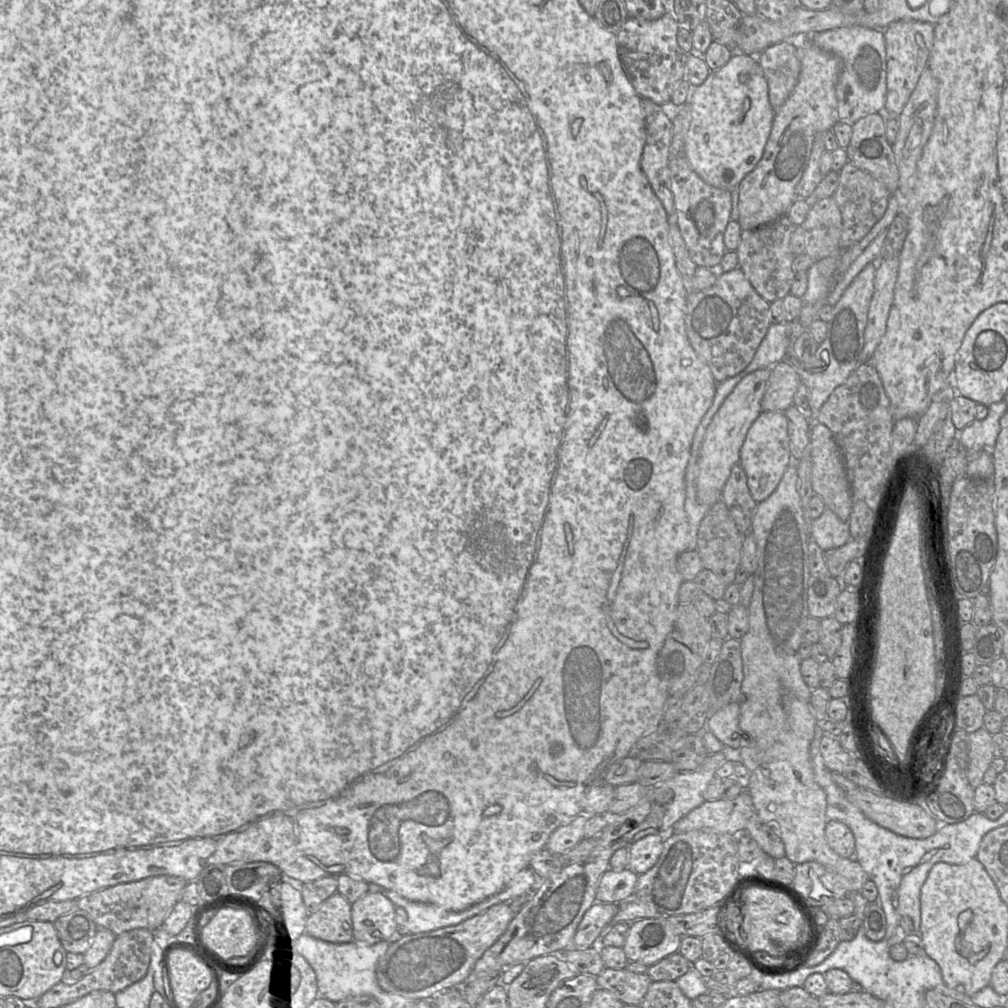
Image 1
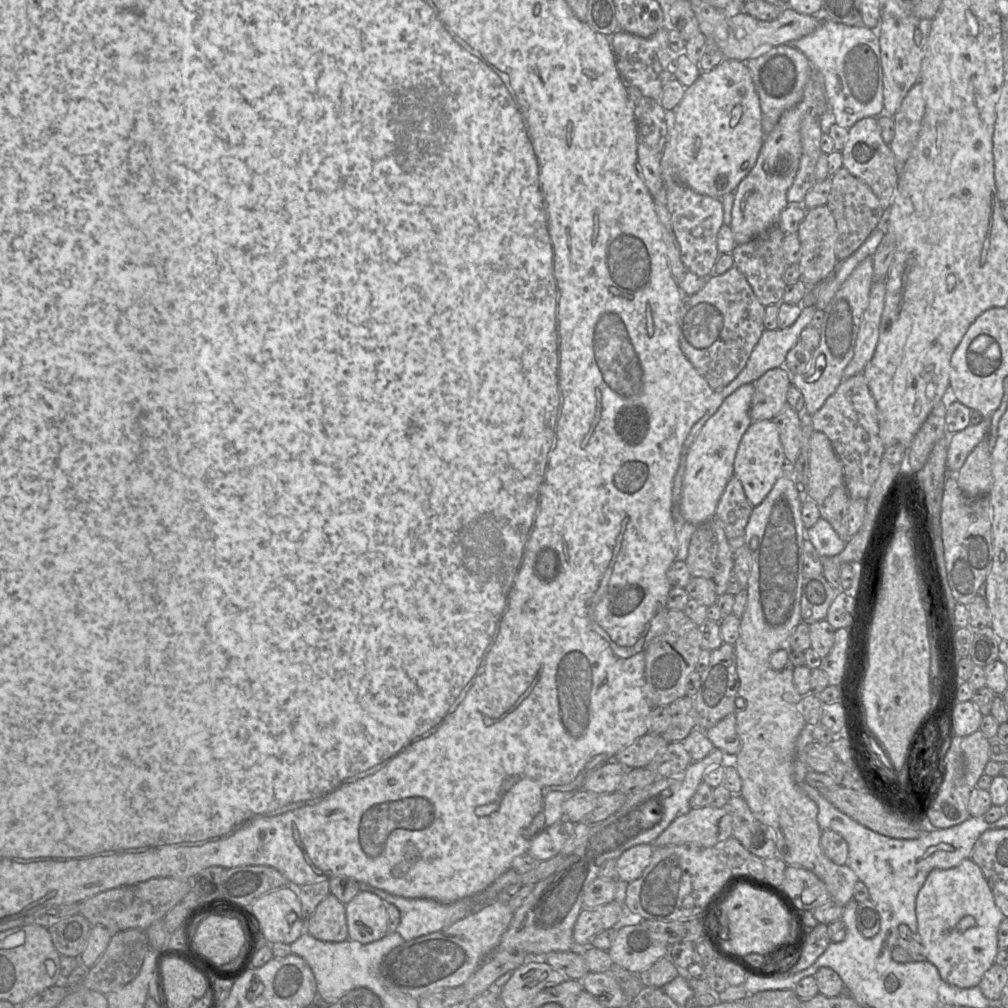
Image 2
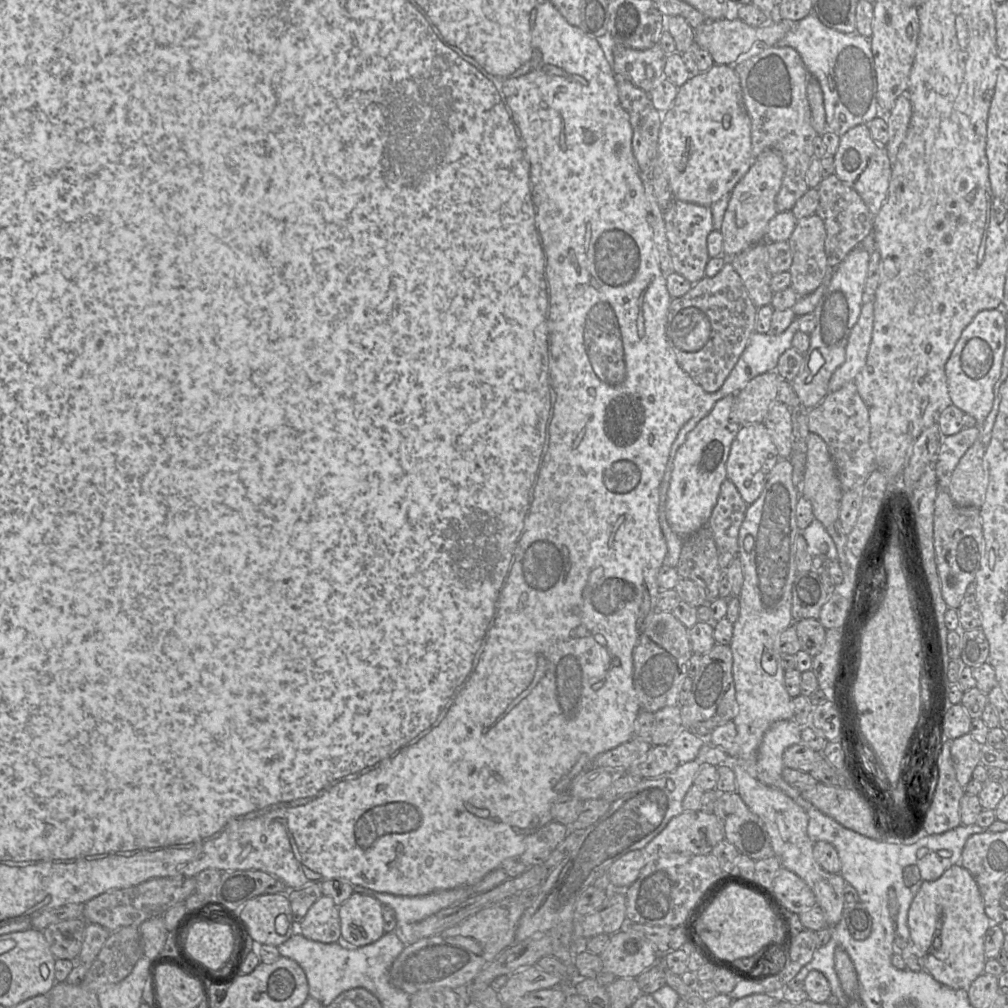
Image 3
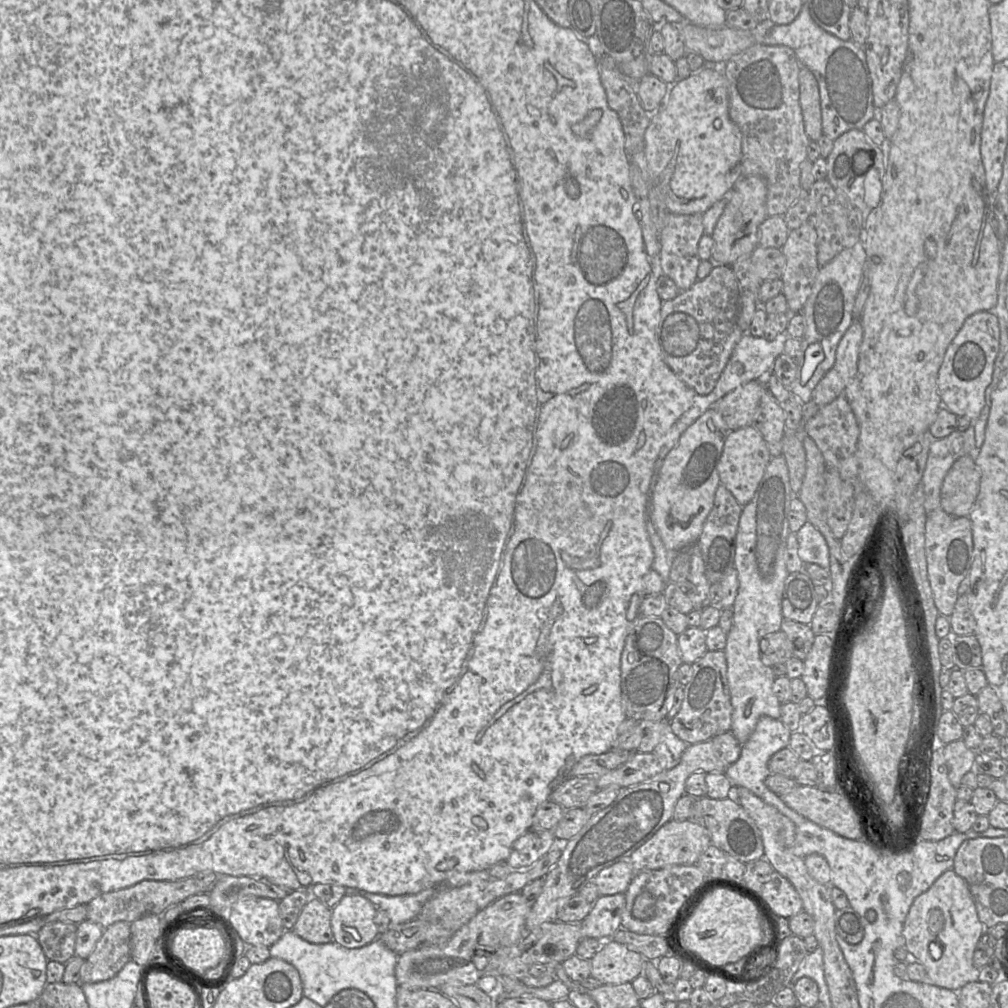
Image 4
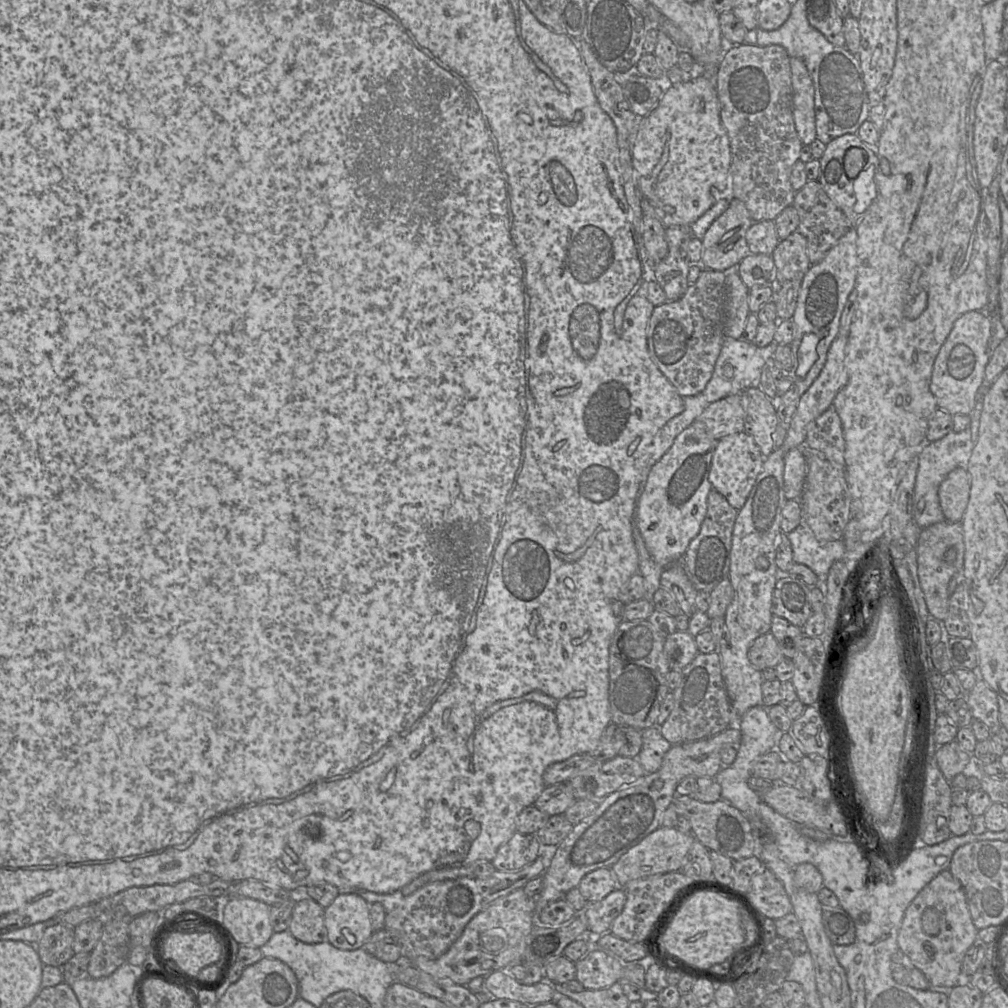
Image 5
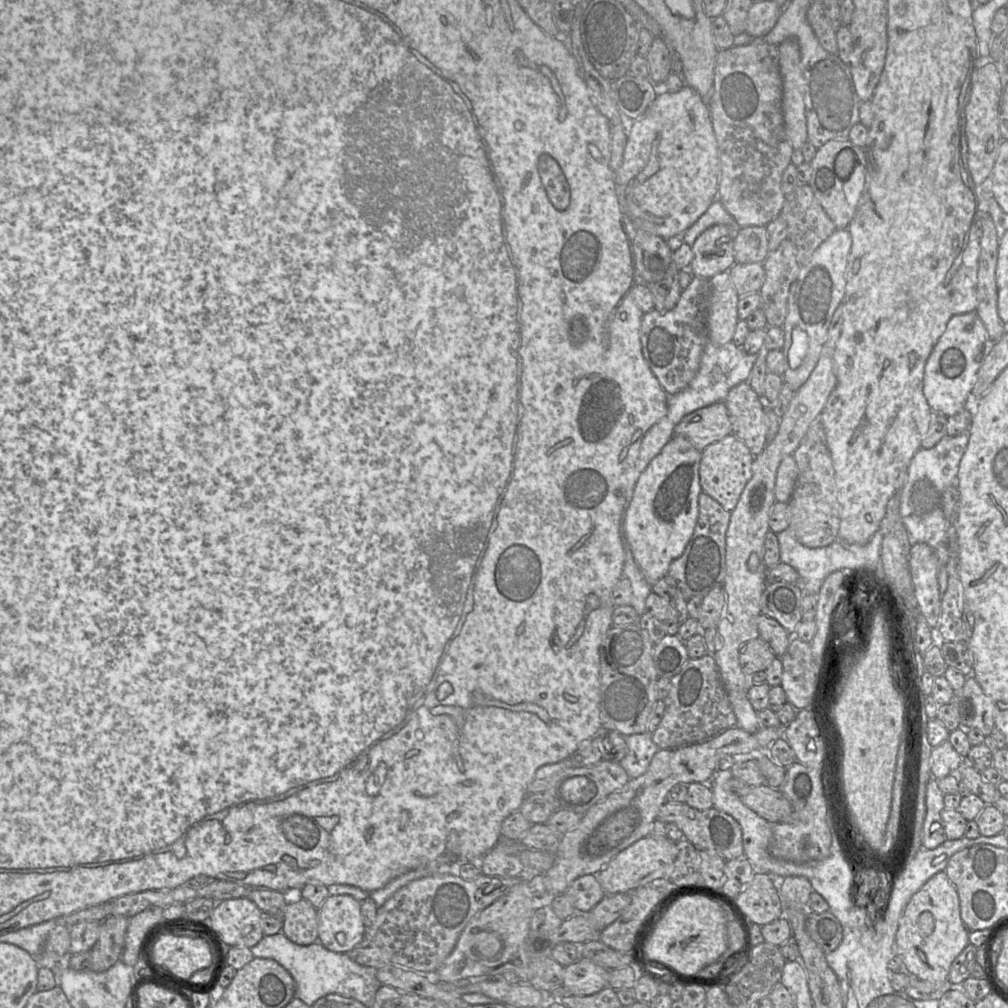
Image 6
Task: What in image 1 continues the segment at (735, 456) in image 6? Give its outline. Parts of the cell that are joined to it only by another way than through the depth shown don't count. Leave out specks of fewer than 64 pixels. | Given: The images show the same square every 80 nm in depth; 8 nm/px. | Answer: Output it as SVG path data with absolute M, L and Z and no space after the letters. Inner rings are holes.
M763 411L752 423L740 449L739 464L747 476L752 498L760 503L768 498L778 486L786 468L795 463L790 453L788 420L782 411Z

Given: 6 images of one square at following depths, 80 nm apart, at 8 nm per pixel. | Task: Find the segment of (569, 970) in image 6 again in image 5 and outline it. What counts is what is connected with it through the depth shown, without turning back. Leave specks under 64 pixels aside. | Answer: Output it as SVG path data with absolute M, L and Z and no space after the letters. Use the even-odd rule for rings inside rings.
M591 948L576 965L576 980L588 990L608 988L621 980L625 963L618 957Z

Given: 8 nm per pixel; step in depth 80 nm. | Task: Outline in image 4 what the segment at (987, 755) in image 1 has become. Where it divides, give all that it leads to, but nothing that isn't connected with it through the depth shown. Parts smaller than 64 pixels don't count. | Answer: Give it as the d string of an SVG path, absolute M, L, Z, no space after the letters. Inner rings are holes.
M962 739L949 742L942 747L948 767L948 777L951 784L961 786L963 776L973 770L976 765L976 753L967 747Z

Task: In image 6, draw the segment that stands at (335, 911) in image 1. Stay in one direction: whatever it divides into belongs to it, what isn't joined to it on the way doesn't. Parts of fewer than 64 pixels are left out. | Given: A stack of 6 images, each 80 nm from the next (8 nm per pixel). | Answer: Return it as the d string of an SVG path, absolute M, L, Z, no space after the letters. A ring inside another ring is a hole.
M295 896L285 908L281 932L293 943L308 946L318 942L317 909L307 900Z

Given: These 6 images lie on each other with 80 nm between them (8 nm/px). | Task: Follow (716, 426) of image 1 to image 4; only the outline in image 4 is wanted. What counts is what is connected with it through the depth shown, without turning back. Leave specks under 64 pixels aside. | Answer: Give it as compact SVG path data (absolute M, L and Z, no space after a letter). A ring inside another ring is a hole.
M709 408L681 434L678 443L664 458L646 503L646 517L669 550L679 552L695 544L713 507L720 484L717 464L728 433L716 428L712 420L715 414Z

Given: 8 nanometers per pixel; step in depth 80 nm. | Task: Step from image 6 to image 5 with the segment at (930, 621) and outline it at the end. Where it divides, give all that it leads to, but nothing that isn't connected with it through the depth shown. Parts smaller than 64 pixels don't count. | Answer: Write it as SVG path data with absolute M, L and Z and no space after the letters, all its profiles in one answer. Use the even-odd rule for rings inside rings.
M946 520L921 530L916 545L917 572L921 589L931 618L944 621L948 615L948 587L955 575L962 573L964 565L964 537L961 523Z

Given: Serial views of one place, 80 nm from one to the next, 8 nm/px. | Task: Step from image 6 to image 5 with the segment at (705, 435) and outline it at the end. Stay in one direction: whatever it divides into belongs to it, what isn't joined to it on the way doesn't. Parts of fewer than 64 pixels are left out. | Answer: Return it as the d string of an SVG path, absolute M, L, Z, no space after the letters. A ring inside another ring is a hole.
M741 394L729 395L707 406L695 419L703 422L714 440L744 431L746 413L741 404Z

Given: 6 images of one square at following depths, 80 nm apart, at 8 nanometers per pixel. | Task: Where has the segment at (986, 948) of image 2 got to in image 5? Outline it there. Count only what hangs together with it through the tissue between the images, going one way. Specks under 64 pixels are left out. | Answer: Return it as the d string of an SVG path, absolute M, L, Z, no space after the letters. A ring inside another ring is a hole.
M949 869L941 871L913 899L898 932L898 948L919 969L931 986L953 988L961 979L962 961L977 938L965 891Z

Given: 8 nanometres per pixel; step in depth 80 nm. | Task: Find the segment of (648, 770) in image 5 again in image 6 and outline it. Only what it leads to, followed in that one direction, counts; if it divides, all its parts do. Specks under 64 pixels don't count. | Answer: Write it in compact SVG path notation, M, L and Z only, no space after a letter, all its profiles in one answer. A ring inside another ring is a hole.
M645 732L624 735L627 744L627 754L619 761L619 764L630 779L643 775L647 771L655 753L660 750L653 742L651 734Z

